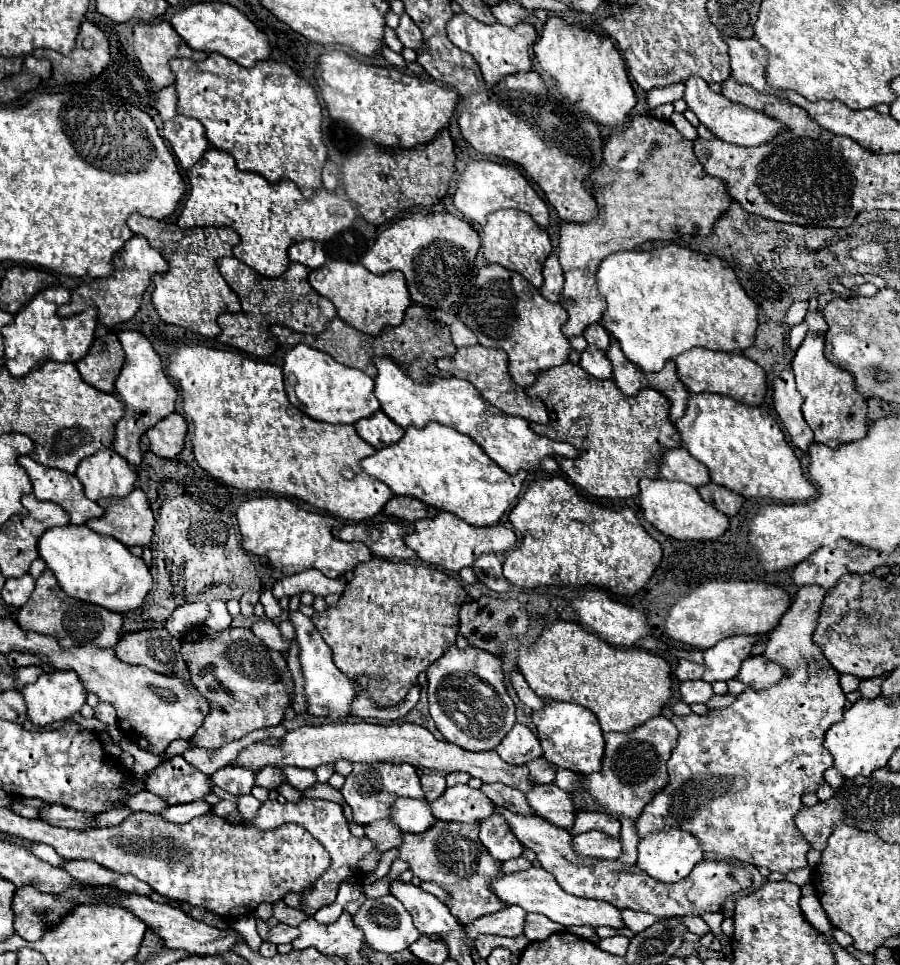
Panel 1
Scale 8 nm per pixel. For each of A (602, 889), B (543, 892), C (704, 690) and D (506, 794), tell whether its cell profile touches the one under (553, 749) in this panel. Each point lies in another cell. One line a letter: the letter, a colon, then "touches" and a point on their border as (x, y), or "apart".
A: apart
B: apart
C: apart
D: apart

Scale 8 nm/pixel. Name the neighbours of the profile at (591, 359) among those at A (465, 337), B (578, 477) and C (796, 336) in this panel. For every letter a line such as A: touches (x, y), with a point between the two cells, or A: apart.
A: apart
B: touches (593, 375)
C: apart

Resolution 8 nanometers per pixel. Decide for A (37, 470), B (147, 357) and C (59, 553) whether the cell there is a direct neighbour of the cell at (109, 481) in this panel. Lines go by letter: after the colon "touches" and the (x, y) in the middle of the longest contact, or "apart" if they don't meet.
A: touches (83, 488)
B: touches (123, 457)
C: apart

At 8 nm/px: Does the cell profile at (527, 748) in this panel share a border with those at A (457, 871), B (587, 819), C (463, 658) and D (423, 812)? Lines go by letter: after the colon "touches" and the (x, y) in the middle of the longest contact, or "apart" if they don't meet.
A: apart
B: apart
C: touches (505, 735)
D: apart

